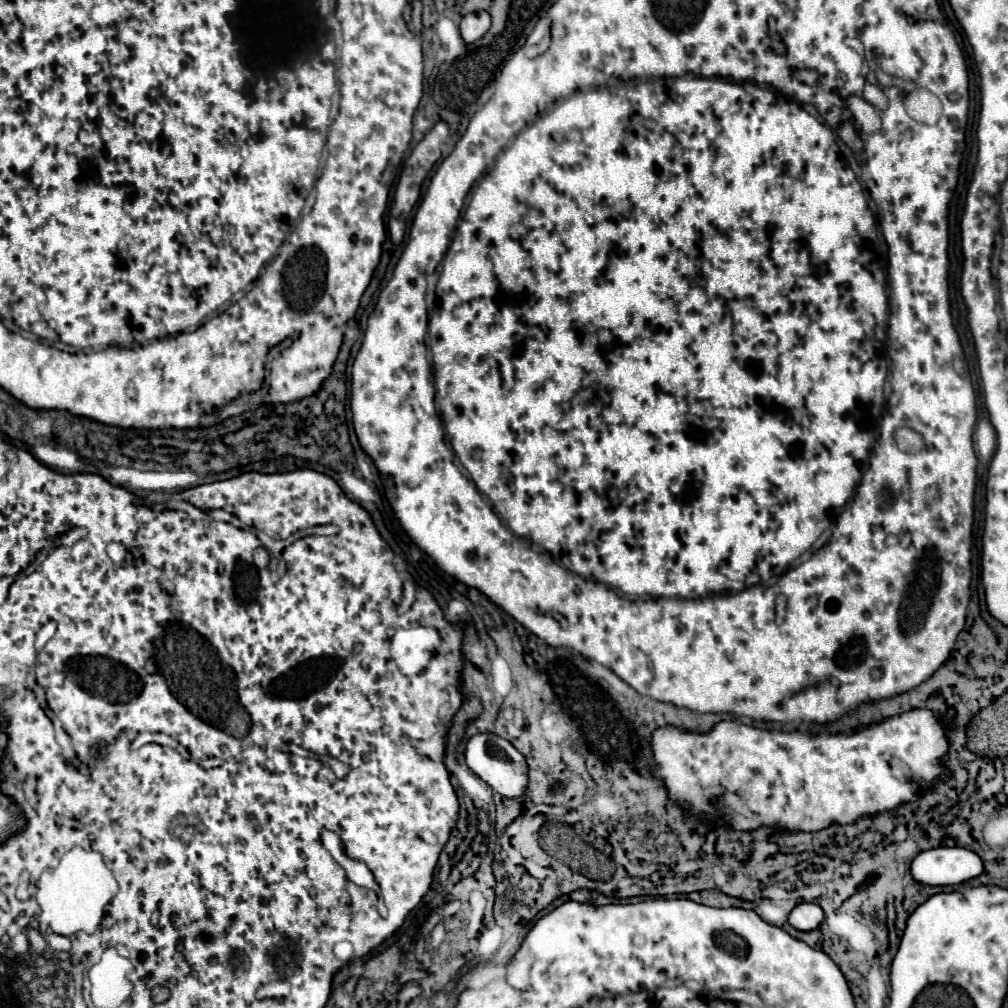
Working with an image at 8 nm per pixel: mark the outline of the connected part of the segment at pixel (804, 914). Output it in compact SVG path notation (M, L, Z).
M813 902L797 904L789 914L789 924L797 930L807 930L807 932L815 930L823 920L825 920L825 914L823 914L821 906L813 904Z

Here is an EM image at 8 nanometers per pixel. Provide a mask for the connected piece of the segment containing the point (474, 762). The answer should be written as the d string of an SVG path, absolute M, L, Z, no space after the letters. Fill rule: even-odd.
M479 732L467 740L465 764L481 780L485 780L495 792L499 792L505 798L517 798L527 788L527 762L525 762L525 758L517 752L517 748L511 742L507 742L505 738L501 738L493 732Z

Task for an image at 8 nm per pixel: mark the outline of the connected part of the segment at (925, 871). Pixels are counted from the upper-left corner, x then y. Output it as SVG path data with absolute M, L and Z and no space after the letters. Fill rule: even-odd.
M933 848L915 856L911 876L929 886L957 886L983 872L981 858L967 848Z

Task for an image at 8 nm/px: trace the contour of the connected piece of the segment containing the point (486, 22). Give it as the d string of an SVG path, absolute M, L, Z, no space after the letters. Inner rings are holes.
M473 12L461 20L461 36L467 44L479 40L491 26L491 16L487 12Z

